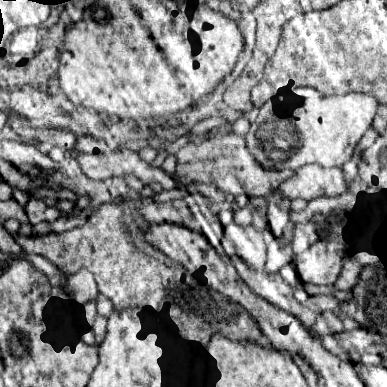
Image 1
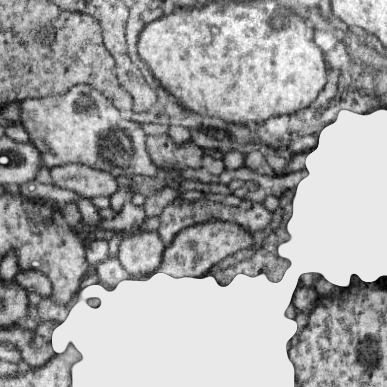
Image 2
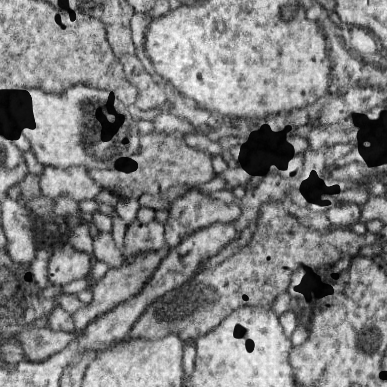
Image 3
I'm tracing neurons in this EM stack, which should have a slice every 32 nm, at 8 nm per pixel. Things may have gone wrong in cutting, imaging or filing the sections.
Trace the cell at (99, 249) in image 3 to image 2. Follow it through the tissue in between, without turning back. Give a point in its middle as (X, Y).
(111, 272)

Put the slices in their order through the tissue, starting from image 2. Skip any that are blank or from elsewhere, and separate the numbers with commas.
2, 1, 3

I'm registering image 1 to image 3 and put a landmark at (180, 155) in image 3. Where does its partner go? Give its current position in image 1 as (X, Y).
(206, 155)

